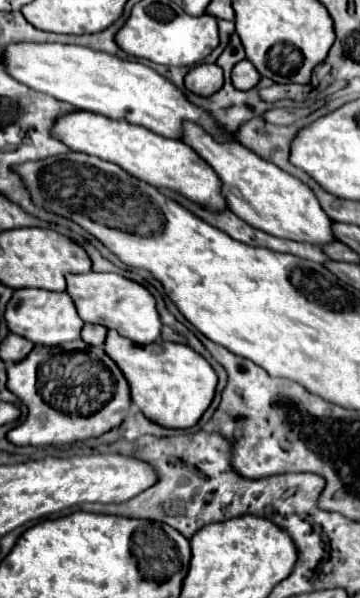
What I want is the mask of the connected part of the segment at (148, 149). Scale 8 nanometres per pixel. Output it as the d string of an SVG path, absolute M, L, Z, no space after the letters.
M83 110L61 116L53 126L53 134L71 150L85 152L101 160L111 160L113 164L129 172L133 178L139 178L155 188L169 188L173 192L179 192L191 202L199 202L199 206L207 208L209 212L227 210L219 176L203 158L199 158L199 154L191 146L185 146L185 142L169 140L141 126L123 120L109 120L105 116L97 116L93 112Z

